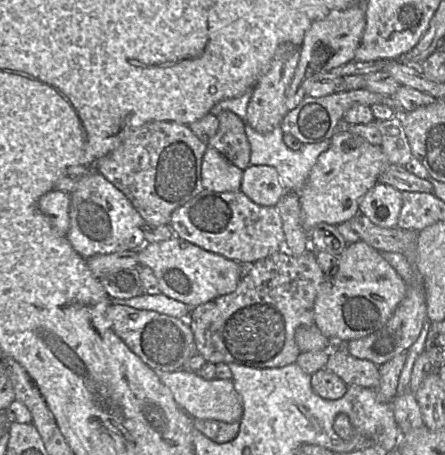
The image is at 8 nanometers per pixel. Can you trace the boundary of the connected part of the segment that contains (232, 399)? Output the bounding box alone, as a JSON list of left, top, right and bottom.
[156,370,243,423]

